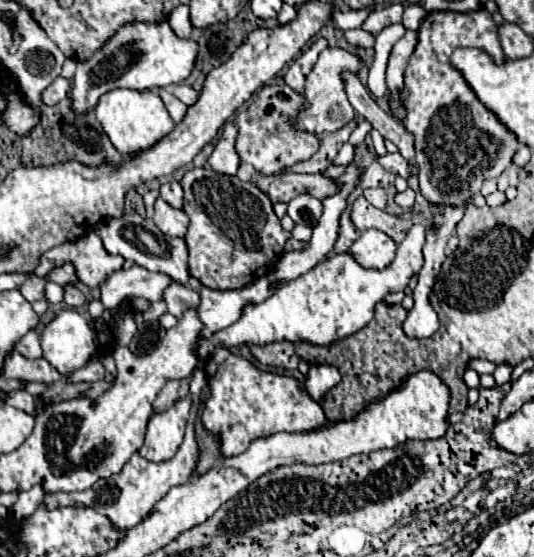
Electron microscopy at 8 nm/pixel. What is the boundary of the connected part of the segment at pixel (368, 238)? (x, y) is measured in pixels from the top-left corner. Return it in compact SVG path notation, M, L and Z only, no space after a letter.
M368 229L352 245L350 255L368 269L384 269L394 261L396 243L378 229Z

